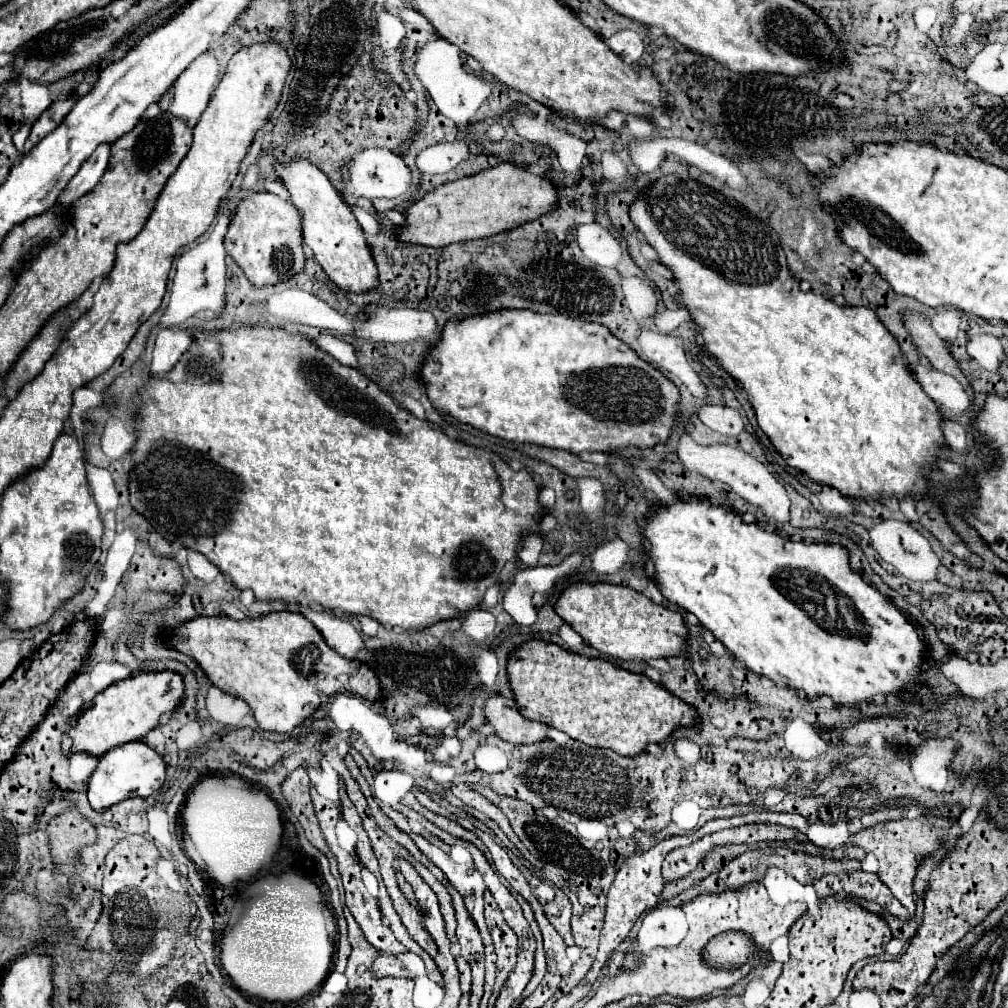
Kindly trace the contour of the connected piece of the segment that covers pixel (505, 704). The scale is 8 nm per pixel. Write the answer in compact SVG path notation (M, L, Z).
M492 696L486 702L486 718L496 734L512 744L536 744L548 740L550 728L542 722L526 720L520 714L518 704L514 704L514 698Z

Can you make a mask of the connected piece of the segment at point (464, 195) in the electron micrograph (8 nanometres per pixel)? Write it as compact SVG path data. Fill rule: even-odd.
M506 162L428 192L406 210L406 224L400 228L400 238L410 244L448 246L514 230L556 208L558 188L548 178L530 172L522 164Z

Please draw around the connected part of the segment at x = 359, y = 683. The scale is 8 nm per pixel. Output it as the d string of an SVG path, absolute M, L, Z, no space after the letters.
M274 612L262 618L244 618L244 620L232 620L228 616L198 616L186 624L182 624L172 634L172 646L188 656L192 656L210 682L218 686L222 692L234 694L242 698L250 708L260 724L262 730L268 732L292 732L296 726L300 726L312 712L320 708L320 704L334 694L358 694L370 702L382 702L382 688L380 680L374 674L374 670L358 660L348 660L340 656L334 648L326 644L322 634L316 630L312 622L308 622L302 614L296 612Z

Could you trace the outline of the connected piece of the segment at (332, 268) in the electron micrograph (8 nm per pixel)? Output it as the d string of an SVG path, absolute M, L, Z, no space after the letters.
M294 160L292 164L278 164L276 172L288 192L292 194L294 206L302 212L302 236L304 244L312 248L314 258L324 268L328 278L344 292L370 292L380 286L378 268L370 246L366 244L364 230L354 218L350 206L342 202L340 192L332 186L328 176L306 160Z

